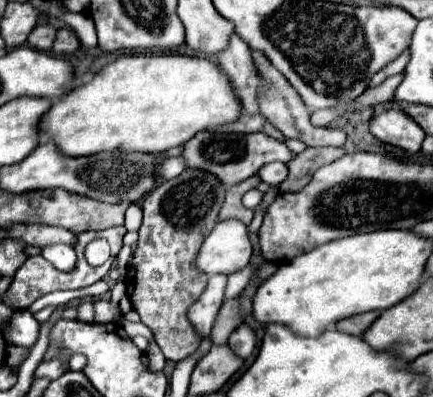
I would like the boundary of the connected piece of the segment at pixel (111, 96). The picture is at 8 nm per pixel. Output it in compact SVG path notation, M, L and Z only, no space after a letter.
M121 56L91 82L73 88L41 120L41 132L71 158L97 152L165 152L183 146L201 130L231 124L241 114L241 100L227 74L197 56Z

